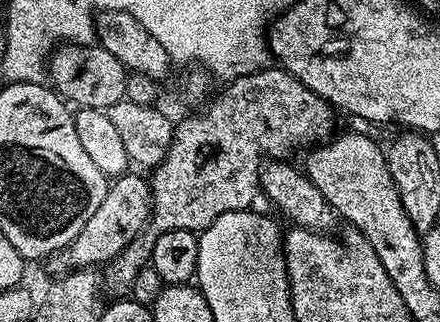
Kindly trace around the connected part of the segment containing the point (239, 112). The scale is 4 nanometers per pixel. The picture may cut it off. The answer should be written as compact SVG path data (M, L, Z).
M266 68L254 74L239 76L224 89L206 110L201 110L174 125L173 139L167 148L167 156L152 171L153 208L148 228L131 240L118 258L113 259L108 267L108 289L110 286L113 290L128 291L135 276L152 259L153 245L159 234L166 234L168 230L200 232L227 212L250 209L254 205L253 201L259 198L259 163L262 159L281 160L289 156L285 154L291 153L292 150L304 151L334 137L334 107L283 69Z

